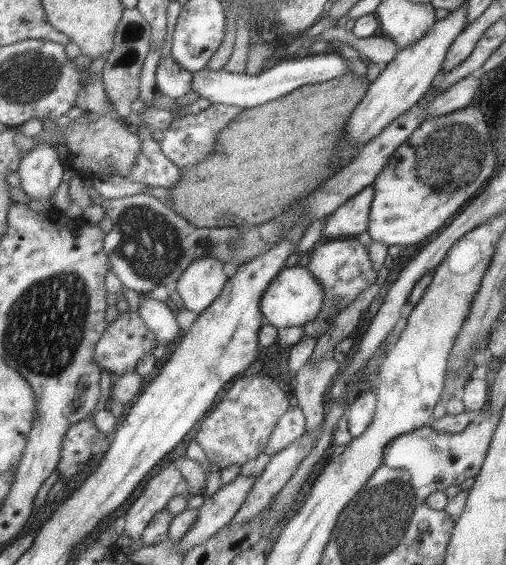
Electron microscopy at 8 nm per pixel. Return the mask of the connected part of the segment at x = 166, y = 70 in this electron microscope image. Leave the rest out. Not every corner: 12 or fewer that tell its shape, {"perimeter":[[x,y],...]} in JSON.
{"perimeter":[[170,54],[159,59],[156,90],[178,98],[190,92],[192,73]]}

